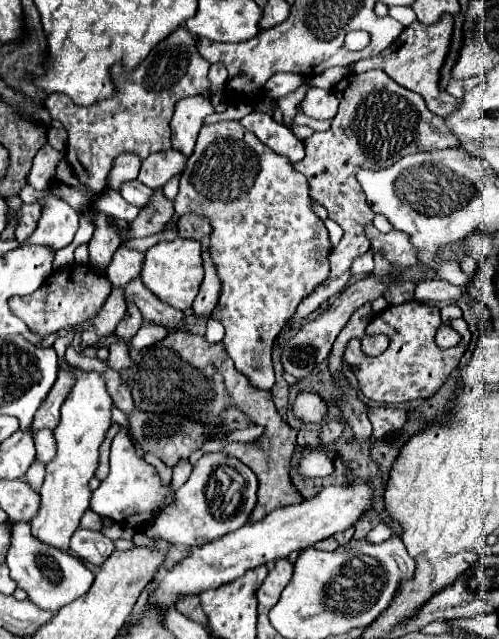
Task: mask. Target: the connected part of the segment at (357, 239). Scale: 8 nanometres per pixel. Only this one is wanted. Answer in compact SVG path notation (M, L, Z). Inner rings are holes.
M369 70L365 74L345 76L337 84L337 98L339 112L333 118L331 130L315 132L305 140L305 158L294 164L294 168L307 176L311 198L327 208L329 218L335 220L345 230L345 234L331 252L329 278L315 290L315 294L307 296L299 304L297 314L289 320L289 324L301 322L305 316L315 312L321 302L339 294L351 280L353 260L371 248L371 242L365 236L365 226L373 222L375 214L371 214L365 198L361 198L361 188L355 180L355 174L363 168L383 170L383 166L393 166L407 154L459 146L455 134L447 130L445 120L431 114L419 94L395 84L383 70Z

